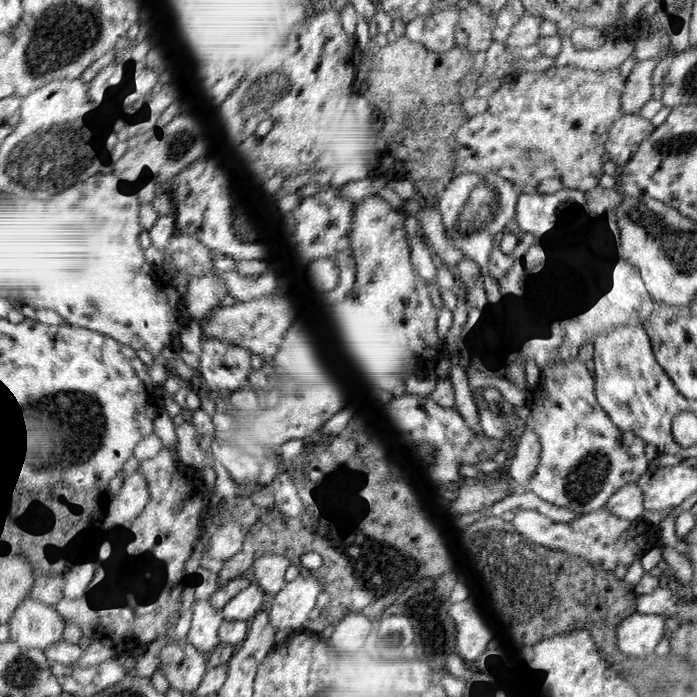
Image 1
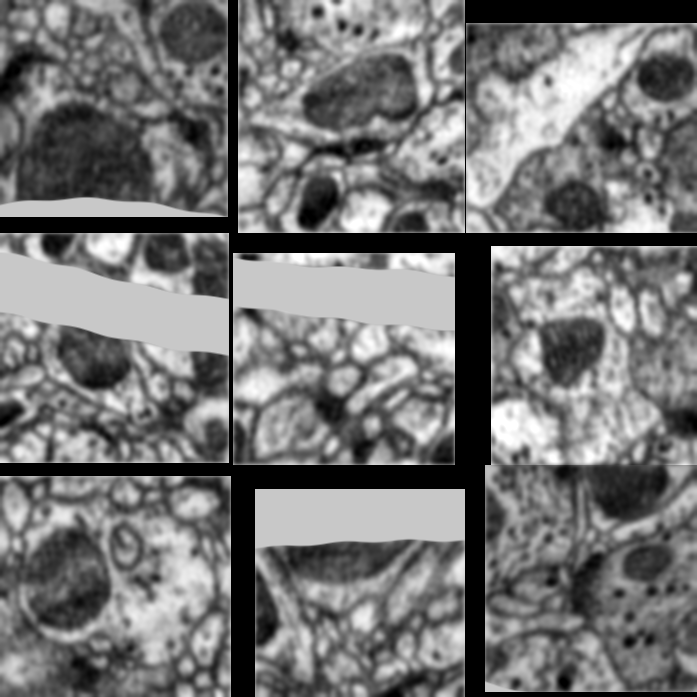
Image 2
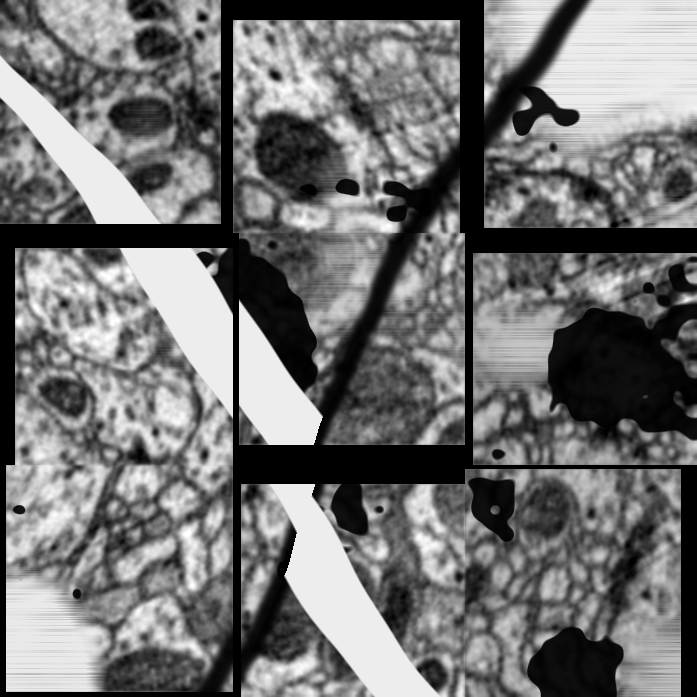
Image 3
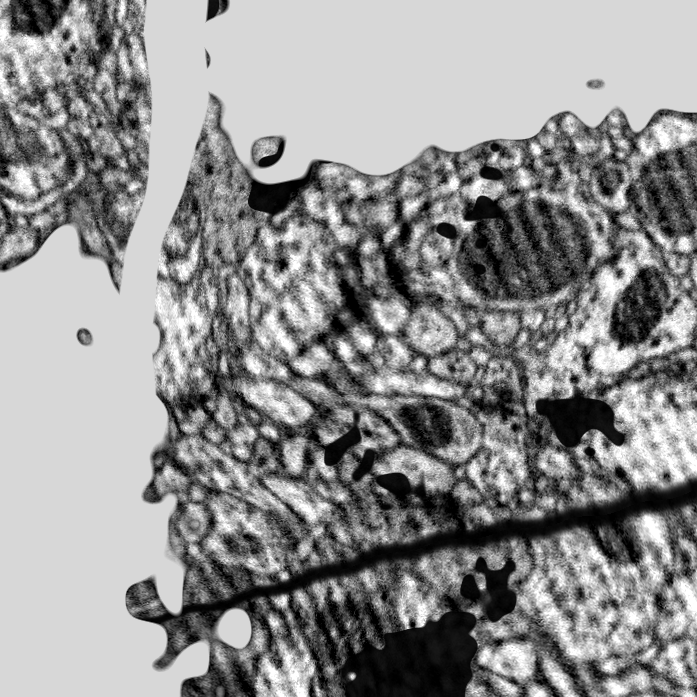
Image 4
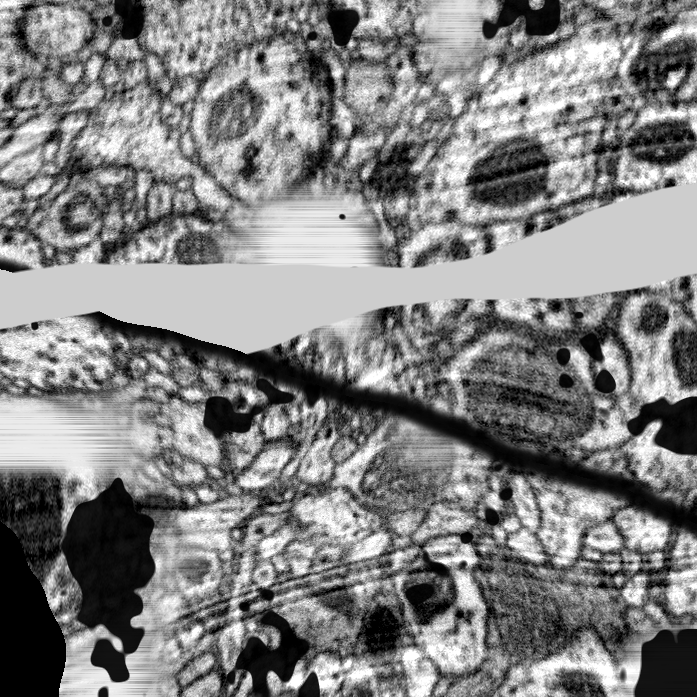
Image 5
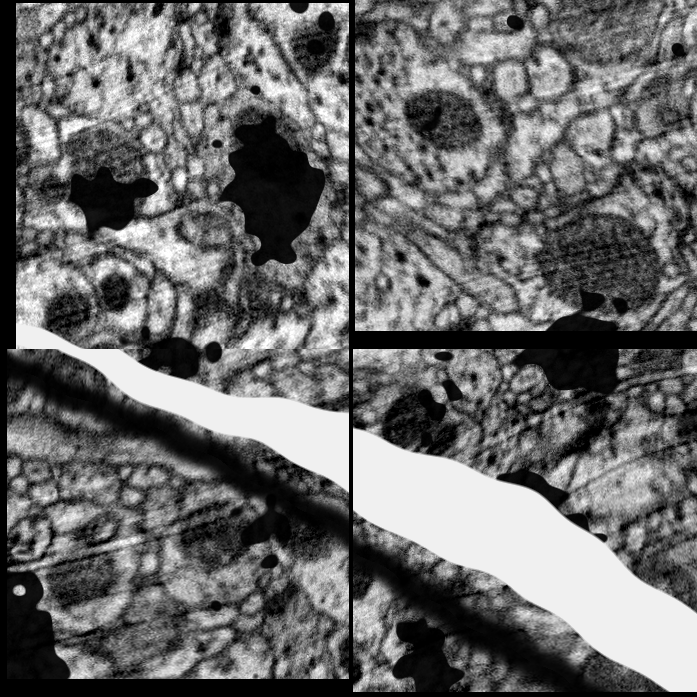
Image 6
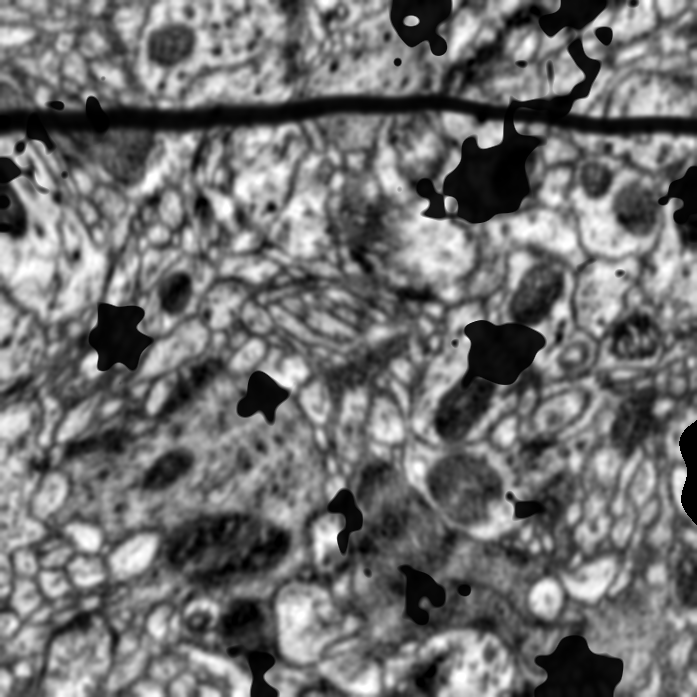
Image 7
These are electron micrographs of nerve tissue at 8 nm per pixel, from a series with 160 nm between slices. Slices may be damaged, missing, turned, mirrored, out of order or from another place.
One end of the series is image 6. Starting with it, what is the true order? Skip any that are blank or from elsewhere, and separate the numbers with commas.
6, 2, 4, 7, 1, 5, 3

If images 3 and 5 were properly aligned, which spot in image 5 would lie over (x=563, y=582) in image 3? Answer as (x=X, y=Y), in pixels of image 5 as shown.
(x=179, y=636)

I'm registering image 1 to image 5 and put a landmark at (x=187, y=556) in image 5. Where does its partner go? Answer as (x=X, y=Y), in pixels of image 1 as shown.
(x=234, y=467)

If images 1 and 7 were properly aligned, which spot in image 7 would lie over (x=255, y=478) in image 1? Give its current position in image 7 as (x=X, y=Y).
(x=84, y=444)

